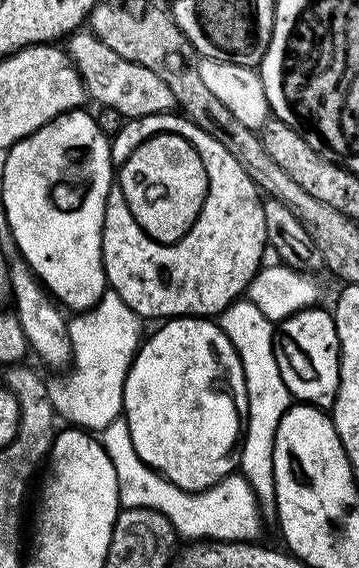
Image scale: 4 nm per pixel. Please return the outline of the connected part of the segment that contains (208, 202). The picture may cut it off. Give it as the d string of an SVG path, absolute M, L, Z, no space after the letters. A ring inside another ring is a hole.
M198 132L196 145L207 168L207 196L195 224L175 244L158 244L149 237L132 216L128 202L119 190L111 191L106 203L102 227L102 265L106 271L106 283L140 318L217 317L245 293L246 287L264 264L262 251L268 248L267 209L262 208L260 189L254 185L252 178L248 178L248 174L244 174L244 166L240 166L240 162L224 150L224 146L220 146L216 137Z

